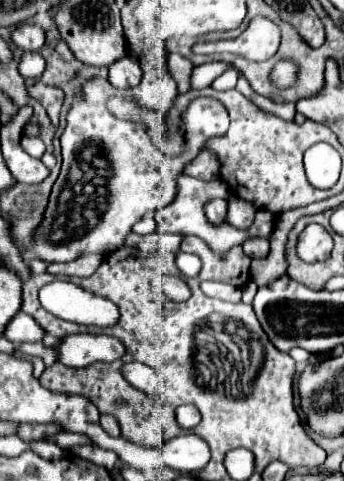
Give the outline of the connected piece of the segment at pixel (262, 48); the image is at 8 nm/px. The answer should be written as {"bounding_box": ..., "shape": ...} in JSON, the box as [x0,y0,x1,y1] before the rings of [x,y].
{"bounding_box":[203,17,281,61],"shape":[[[255,17],[249,27],[235,39],[227,39],[227,41],[213,41],[213,43],[203,43],[205,47],[215,47],[215,53],[237,53],[243,55],[245,61],[267,61],[277,53],[281,41],[281,33],[279,27],[265,19],[265,17]]]}

